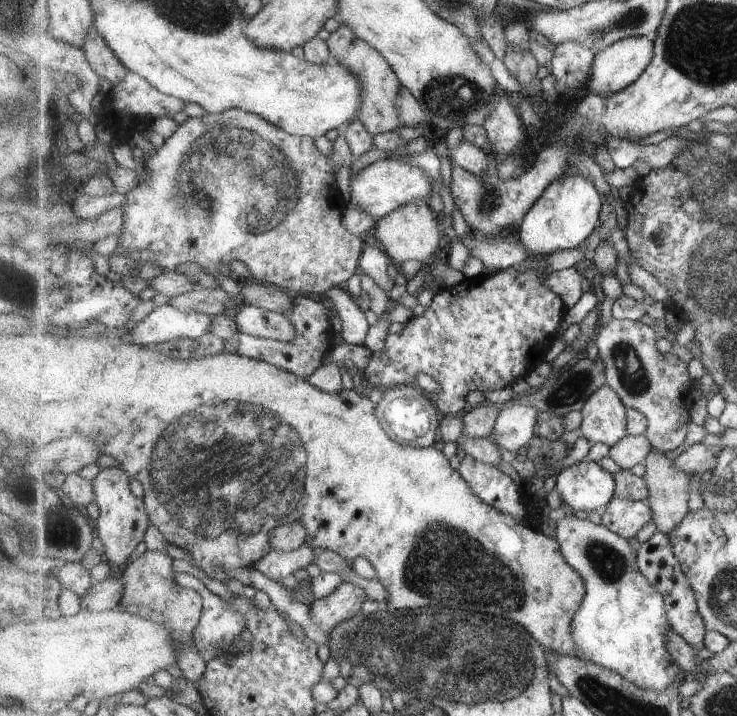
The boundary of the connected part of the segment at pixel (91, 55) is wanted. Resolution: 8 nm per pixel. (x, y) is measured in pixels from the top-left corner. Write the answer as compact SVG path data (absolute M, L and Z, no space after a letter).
M93 24L90 27L89 35L85 38L83 48L93 71L110 81L111 84L115 84L127 75L128 69L106 43L107 40Z

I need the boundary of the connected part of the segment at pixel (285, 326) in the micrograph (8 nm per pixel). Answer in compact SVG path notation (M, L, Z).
M254 305L241 308L235 320L242 333L253 337L286 342L296 340L298 336L293 322L283 313L267 311Z

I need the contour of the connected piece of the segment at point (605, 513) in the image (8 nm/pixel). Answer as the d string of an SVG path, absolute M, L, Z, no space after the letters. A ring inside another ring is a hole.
M624 497L615 498L600 513L601 524L625 539L636 538L639 530L654 519L648 501L633 501Z

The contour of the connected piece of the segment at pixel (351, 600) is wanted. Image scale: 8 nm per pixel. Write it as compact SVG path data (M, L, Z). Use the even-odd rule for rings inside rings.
M342 583L341 586L327 597L317 599L309 607L311 620L322 630L329 631L341 622L353 619L368 597L365 592L353 583Z

